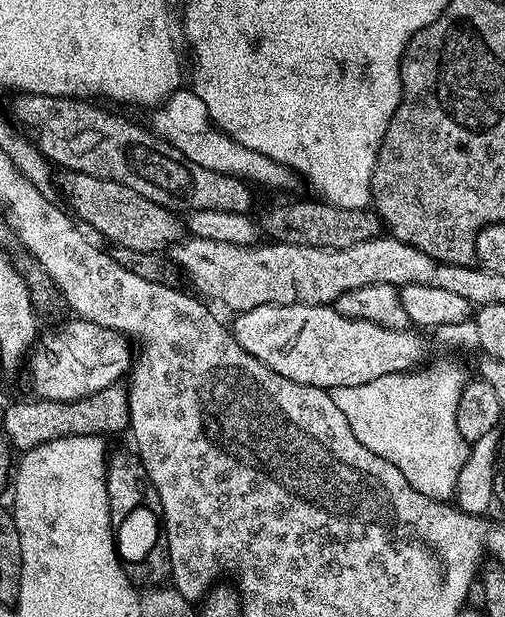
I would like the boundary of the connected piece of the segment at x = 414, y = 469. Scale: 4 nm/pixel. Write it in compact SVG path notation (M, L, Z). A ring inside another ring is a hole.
M454 364L425 367L425 370L415 369L404 374L389 374L384 376L386 390L374 390L374 394L366 394L362 384L362 394L358 394L358 402L350 402L350 418L348 425L356 432L356 440L368 446L372 452L382 450L382 458L394 462L396 468L404 472L404 480L429 498L450 500L454 497L456 478L468 460L470 443L460 436L460 428L456 428L456 408L454 394L436 394L448 388L454 388Z

